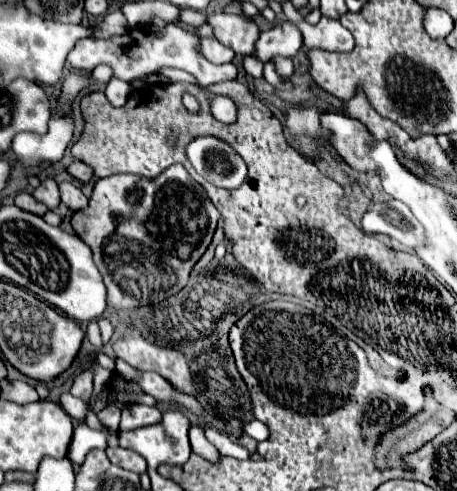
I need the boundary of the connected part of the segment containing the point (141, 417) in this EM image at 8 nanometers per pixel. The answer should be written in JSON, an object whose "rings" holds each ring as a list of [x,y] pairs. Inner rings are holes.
{"rings":[[[130,405],[122,409],[122,421],[120,421],[120,431],[128,429],[138,429],[144,425],[154,425],[160,421],[162,413],[158,407],[148,407],[148,405]]]}

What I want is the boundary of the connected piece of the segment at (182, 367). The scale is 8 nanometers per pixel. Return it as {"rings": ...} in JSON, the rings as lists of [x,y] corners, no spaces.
{"rings":[[[120,341],[120,345],[112,345],[116,359],[126,361],[130,367],[134,367],[136,371],[144,373],[144,371],[154,371],[158,375],[162,375],[166,381],[172,383],[174,389],[182,391],[186,395],[196,395],[196,387],[189,370],[188,361],[176,349],[162,349],[158,345],[152,345],[150,341]]]}

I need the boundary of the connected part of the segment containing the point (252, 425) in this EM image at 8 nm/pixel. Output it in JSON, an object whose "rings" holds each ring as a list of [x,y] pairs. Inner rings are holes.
{"rings":[[[248,421],[248,423],[244,423],[244,425],[246,425],[246,427],[244,427],[244,433],[250,435],[252,439],[264,441],[264,439],[268,437],[268,427],[266,427],[264,423],[260,423],[260,421]]]}

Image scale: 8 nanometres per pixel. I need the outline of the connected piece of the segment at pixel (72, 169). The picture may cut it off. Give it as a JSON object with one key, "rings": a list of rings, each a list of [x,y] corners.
{"rings":[[[74,161],[74,163],[68,167],[68,173],[70,173],[72,177],[76,177],[76,179],[84,181],[84,183],[88,183],[88,181],[94,177],[92,169],[90,169],[88,165],[84,165],[82,161]]]}

